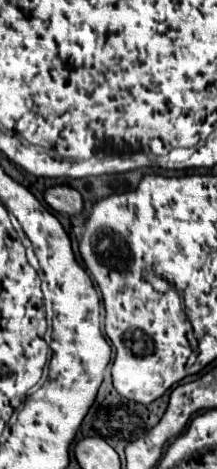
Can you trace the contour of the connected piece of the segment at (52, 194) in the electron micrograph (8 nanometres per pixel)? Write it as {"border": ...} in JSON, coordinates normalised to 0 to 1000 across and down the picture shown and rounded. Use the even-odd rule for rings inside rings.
{"border":[[[267,394],[267,399],[230,399],[212,412],[203,412],[203,424],[212,433],[267,450],[267,454],[313,454],[313,458],[350,458],[350,454],[378,454],[387,450],[387,424],[378,416],[332,403],[332,399],[304,399],[304,394]]]}

